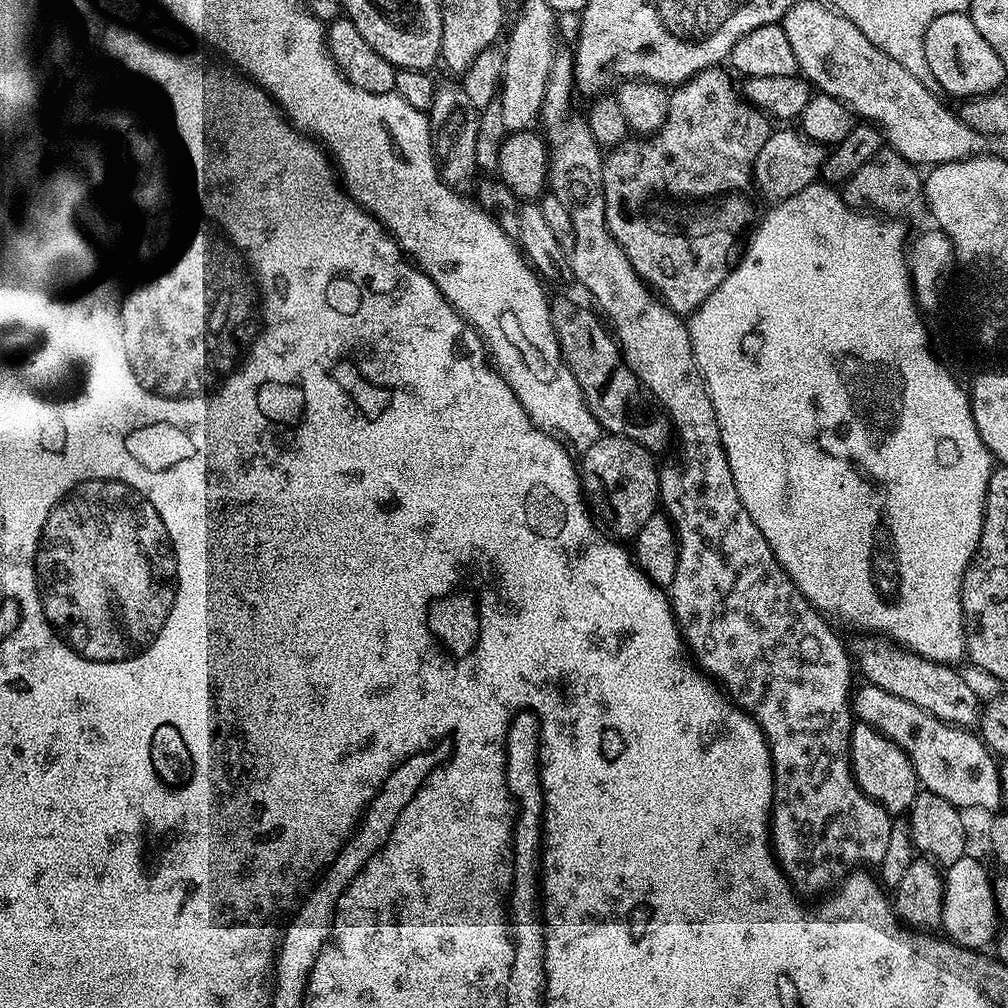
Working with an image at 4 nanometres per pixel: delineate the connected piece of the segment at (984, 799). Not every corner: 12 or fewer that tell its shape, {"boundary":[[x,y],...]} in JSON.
{"boundary":[[873,684],[855,719],[908,755],[961,810],[1001,807],[997,757],[975,731]]}

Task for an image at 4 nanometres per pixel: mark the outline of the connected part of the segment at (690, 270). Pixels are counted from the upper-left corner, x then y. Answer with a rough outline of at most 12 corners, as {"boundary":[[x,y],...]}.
{"boundary":[[720,66],[604,156],[606,226],[667,308],[727,278],[770,120]]}

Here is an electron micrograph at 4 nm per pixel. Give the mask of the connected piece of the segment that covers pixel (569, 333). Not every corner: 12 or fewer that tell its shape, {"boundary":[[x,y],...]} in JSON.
{"boundary":[[551,301],[560,357],[601,429],[653,454],[674,444],[591,307]]}

